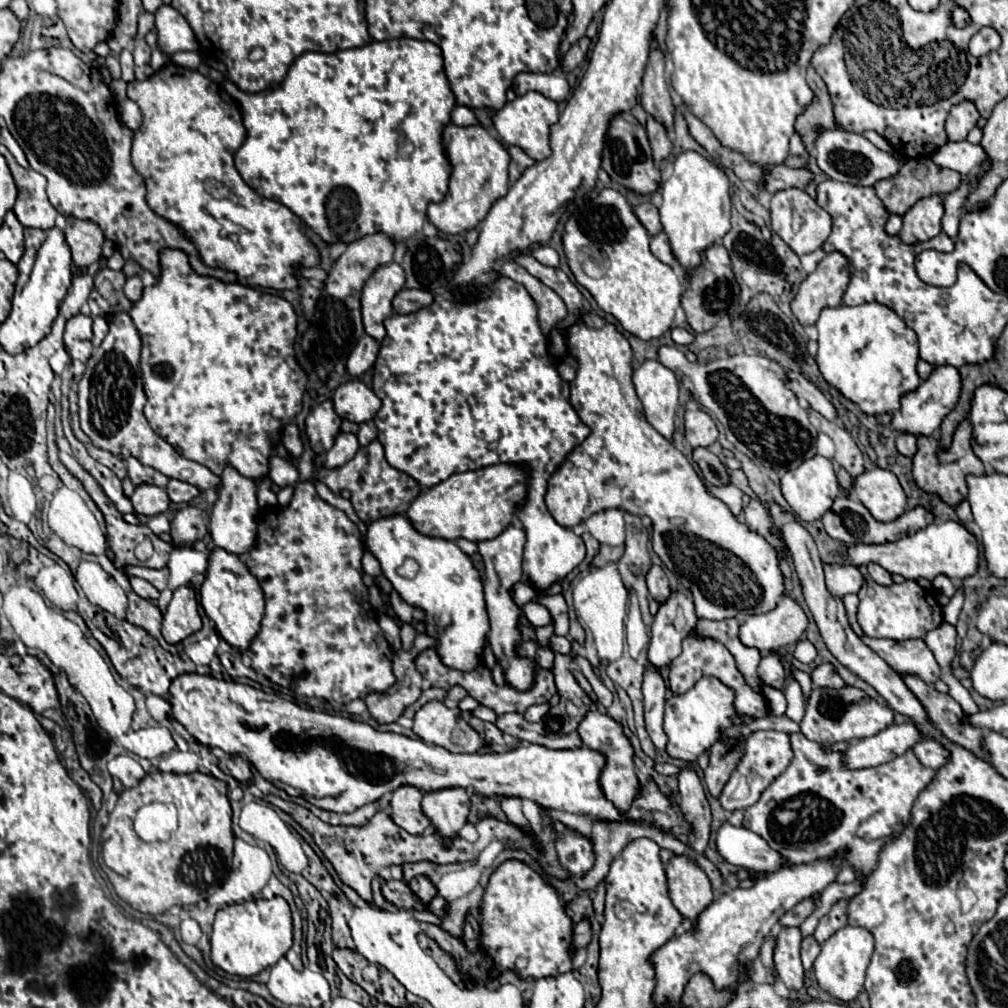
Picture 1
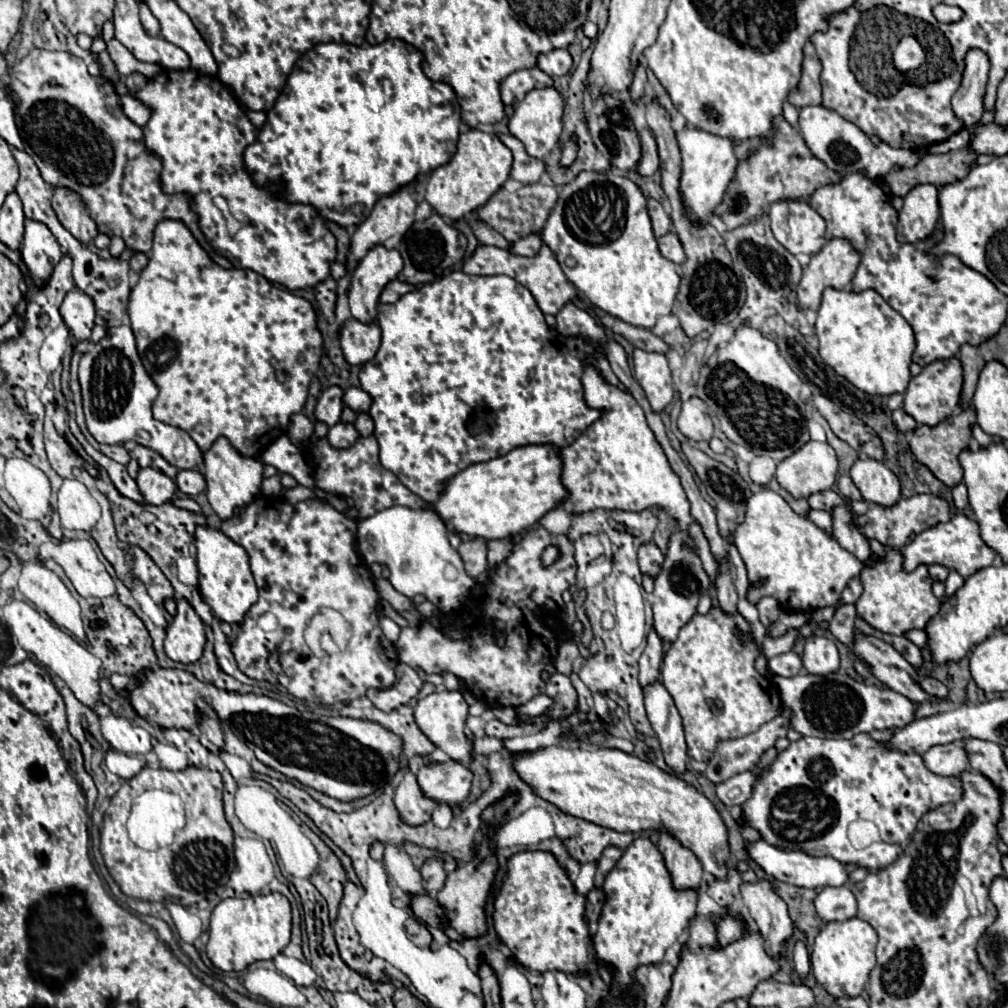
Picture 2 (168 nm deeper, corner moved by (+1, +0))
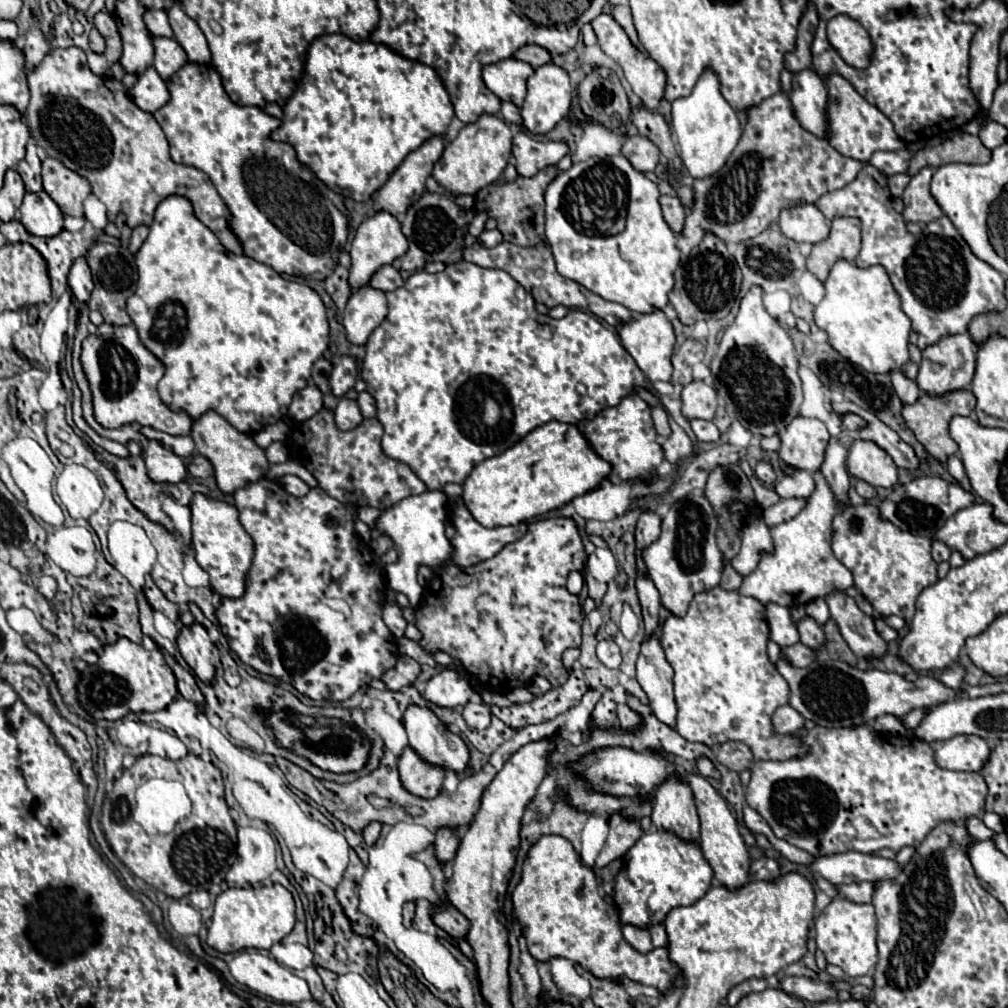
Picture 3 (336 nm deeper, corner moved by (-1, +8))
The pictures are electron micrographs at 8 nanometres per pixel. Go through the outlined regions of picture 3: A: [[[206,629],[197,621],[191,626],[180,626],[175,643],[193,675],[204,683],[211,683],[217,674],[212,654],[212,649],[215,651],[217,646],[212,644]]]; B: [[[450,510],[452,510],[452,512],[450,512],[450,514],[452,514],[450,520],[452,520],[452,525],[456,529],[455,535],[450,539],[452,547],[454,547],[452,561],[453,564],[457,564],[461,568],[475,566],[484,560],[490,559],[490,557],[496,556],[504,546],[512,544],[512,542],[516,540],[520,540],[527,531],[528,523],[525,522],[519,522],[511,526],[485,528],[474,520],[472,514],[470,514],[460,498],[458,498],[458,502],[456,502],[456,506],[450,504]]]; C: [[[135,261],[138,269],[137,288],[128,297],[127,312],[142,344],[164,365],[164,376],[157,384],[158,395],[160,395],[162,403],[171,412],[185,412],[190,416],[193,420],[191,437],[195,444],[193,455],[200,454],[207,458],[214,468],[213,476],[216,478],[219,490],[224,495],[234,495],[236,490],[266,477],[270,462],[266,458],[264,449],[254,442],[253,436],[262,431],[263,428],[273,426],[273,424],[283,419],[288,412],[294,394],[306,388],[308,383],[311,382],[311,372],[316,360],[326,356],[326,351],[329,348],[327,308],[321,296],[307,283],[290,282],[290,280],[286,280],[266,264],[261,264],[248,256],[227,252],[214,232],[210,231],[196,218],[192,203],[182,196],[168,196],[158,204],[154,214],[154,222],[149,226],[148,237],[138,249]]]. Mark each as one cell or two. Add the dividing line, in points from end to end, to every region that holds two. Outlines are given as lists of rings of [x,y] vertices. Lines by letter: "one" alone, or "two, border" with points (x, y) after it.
A: one
B: one
C: two, border (193, 421), (206, 411), (213, 410), (239, 431), (252, 437)

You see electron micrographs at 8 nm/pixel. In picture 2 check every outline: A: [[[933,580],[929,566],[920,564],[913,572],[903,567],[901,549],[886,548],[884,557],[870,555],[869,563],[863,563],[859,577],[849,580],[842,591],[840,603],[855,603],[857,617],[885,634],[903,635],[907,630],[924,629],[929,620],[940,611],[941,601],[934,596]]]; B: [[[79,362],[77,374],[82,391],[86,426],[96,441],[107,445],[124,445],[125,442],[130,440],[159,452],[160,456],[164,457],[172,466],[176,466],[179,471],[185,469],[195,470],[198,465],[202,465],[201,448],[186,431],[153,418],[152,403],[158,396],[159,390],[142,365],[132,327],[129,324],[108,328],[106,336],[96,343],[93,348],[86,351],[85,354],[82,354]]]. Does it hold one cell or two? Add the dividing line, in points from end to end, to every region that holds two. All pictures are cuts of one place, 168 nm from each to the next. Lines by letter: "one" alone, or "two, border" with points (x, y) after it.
A: two, border (859, 577), (862, 590), (856, 602)
B: one

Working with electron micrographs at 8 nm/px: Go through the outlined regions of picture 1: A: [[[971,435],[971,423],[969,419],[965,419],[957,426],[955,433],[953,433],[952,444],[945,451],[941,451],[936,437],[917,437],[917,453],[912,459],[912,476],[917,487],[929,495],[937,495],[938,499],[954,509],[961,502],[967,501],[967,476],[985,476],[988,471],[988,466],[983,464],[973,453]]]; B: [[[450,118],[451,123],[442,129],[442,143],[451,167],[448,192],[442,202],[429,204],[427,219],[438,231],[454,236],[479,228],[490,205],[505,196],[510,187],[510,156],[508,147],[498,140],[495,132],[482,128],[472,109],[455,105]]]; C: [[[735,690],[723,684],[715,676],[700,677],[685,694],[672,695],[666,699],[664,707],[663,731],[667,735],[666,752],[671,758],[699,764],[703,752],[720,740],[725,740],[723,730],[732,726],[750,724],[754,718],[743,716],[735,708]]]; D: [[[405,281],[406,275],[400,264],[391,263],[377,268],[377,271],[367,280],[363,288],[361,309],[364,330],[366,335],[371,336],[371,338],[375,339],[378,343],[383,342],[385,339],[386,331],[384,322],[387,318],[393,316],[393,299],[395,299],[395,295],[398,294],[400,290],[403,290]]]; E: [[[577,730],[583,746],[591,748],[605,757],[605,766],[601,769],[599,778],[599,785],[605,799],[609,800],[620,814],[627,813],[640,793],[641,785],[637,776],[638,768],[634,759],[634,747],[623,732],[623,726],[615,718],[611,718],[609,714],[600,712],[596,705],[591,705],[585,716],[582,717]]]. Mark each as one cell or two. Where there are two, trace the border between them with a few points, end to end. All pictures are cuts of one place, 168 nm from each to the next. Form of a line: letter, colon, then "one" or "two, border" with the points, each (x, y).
A: one
B: two, border (451, 123), (465, 125), (479, 125)
C: one
D: one
E: one

